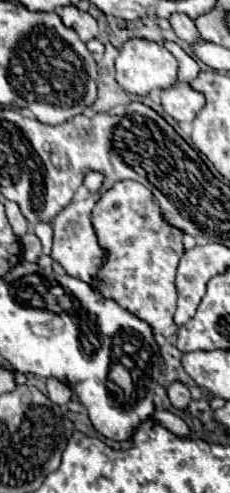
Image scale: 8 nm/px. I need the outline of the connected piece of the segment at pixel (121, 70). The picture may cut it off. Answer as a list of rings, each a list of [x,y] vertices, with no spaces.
[[[130,38],[122,44],[122,48],[118,50],[118,58],[116,58],[116,82],[130,94],[138,94],[138,96],[146,96],[152,88],[170,88],[176,86],[176,72],[178,72],[178,62],[176,58],[160,44],[146,40],[146,38]]]

